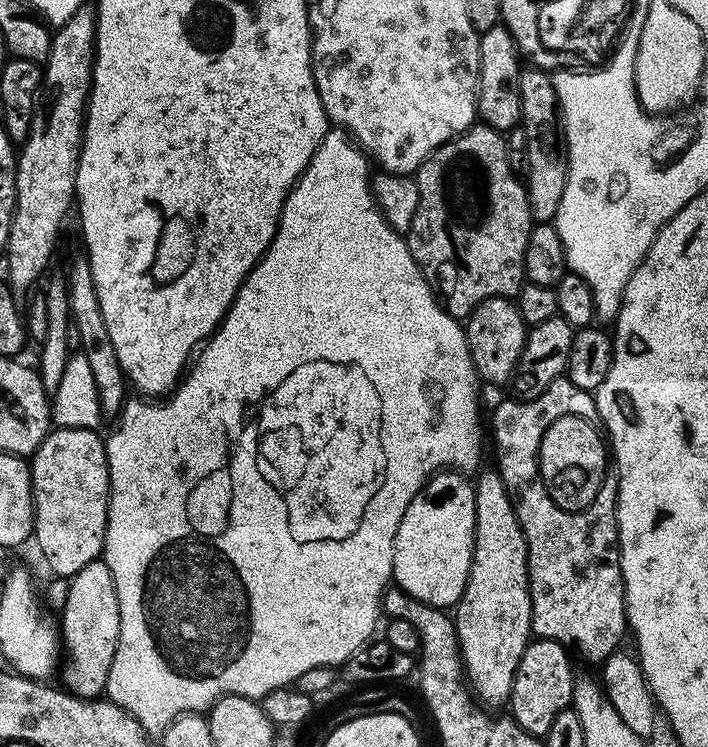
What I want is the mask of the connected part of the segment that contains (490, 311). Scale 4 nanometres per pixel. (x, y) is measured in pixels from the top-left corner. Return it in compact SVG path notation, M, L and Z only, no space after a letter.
M495 296L482 302L469 314L464 324L464 337L470 350L472 364L476 375L488 384L507 385L516 373L518 358L522 354L522 346L528 337L529 325L524 323L522 314L511 299Z

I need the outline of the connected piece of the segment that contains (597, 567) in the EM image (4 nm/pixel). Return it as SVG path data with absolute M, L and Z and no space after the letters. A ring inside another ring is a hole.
M562 375L547 384L534 399L511 399L502 401L492 412L492 432L496 435L494 462L497 471L502 474L502 482L506 482L506 490L514 502L518 522L522 522L522 530L526 534L528 585L532 591L532 631L541 640L557 640L577 657L580 655L596 666L603 665L604 661L616 655L621 647L620 639L626 636L628 628L628 610L624 607L624 579L620 565L620 527L616 517L618 486L615 479L607 478L602 482L590 507L580 512L567 512L551 501L541 480L538 464L541 438L554 420L564 415L578 415L591 422L599 419L595 395L574 386L567 375Z

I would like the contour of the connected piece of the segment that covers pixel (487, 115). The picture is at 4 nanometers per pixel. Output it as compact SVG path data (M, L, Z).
M503 23L480 33L478 62L480 81L476 84L476 115L491 128L497 128L500 133L507 134L519 125L522 114L522 98L518 95L522 57L510 30L506 30Z

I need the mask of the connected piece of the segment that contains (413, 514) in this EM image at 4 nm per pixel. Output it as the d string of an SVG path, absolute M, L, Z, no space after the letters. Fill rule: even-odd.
M441 470L424 485L424 489L417 494L406 506L406 514L402 514L402 522L398 526L398 534L394 538L394 562L392 563L392 580L395 587L401 588L408 596L415 600L421 600L423 604L429 604L435 608L445 610L451 609L460 600L460 595L464 592L464 587L470 574L472 565L472 547L474 546L474 484L467 475L461 474L455 470Z

